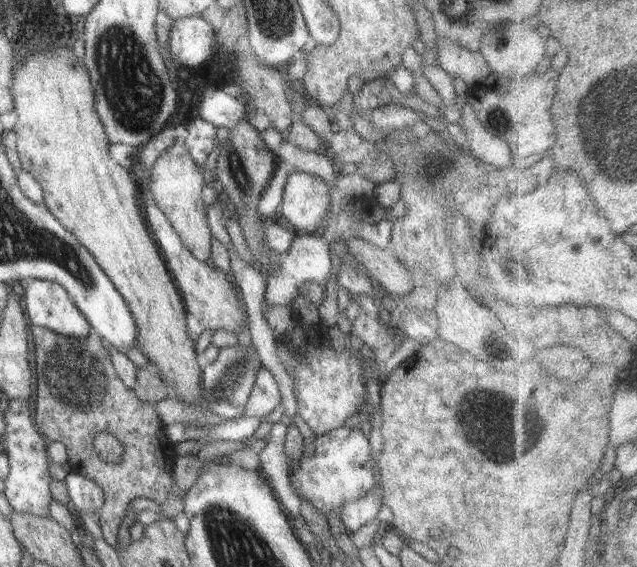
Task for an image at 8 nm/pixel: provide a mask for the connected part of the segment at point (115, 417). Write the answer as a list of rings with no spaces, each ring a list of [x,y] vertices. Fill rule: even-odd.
[[[30,326],[33,347],[35,347],[35,369],[37,369],[37,419],[32,421],[48,442],[63,443],[68,452],[68,462],[71,471],[80,473],[91,479],[103,489],[105,504],[101,506],[100,523],[103,537],[114,548],[119,539],[119,529],[129,505],[139,499],[147,497],[159,505],[169,497],[172,489],[173,466],[176,460],[174,443],[163,433],[163,424],[153,405],[138,399],[136,393],[118,376],[111,361],[109,349],[103,345],[101,337],[93,331],[85,339],[67,337],[45,327]],[[107,431],[119,438],[121,444],[128,450],[128,455],[119,463],[104,462],[97,453],[93,438],[99,432]]]

